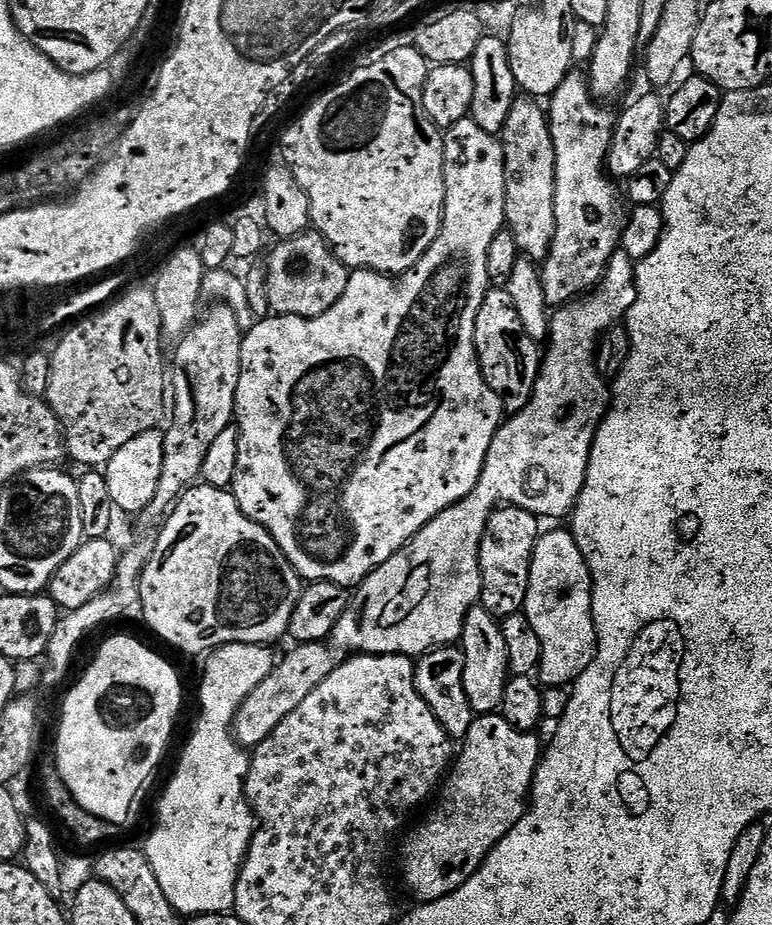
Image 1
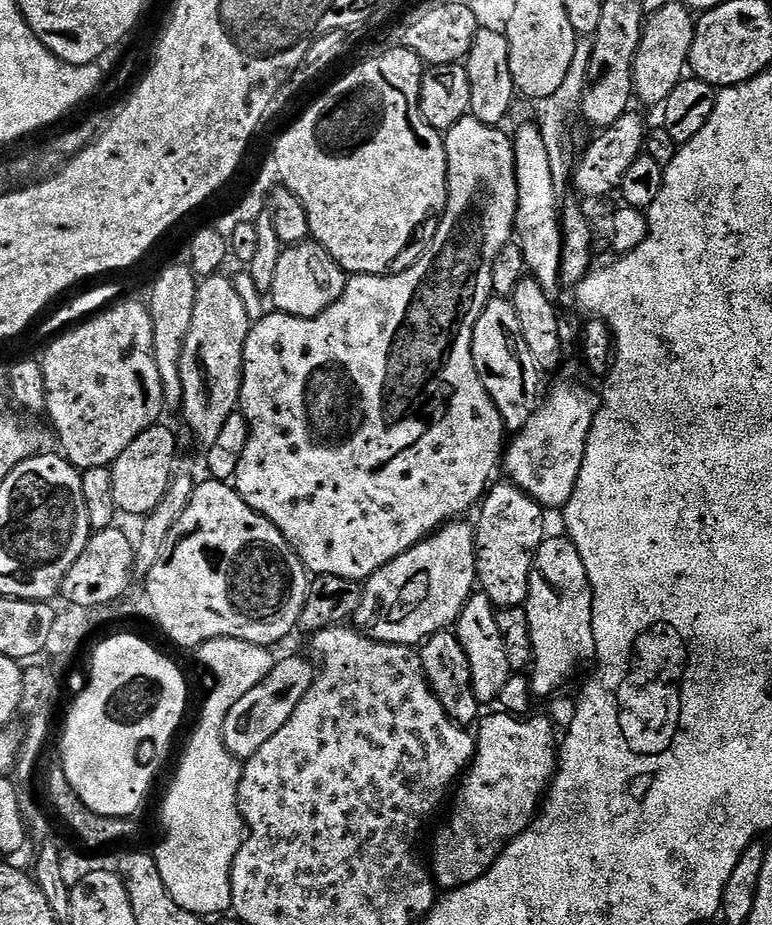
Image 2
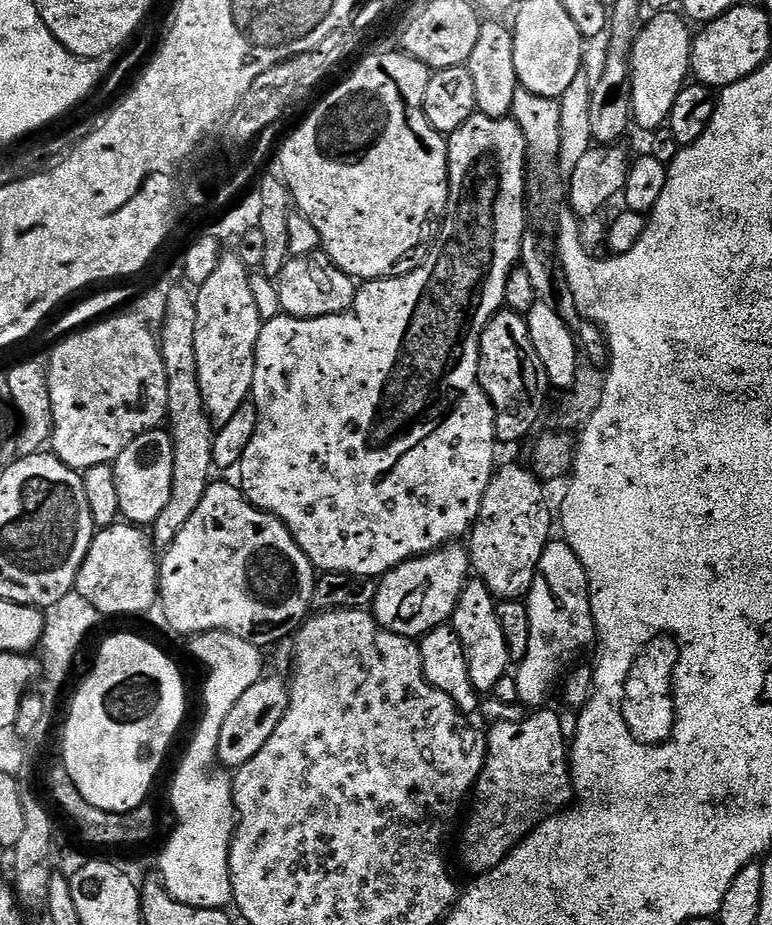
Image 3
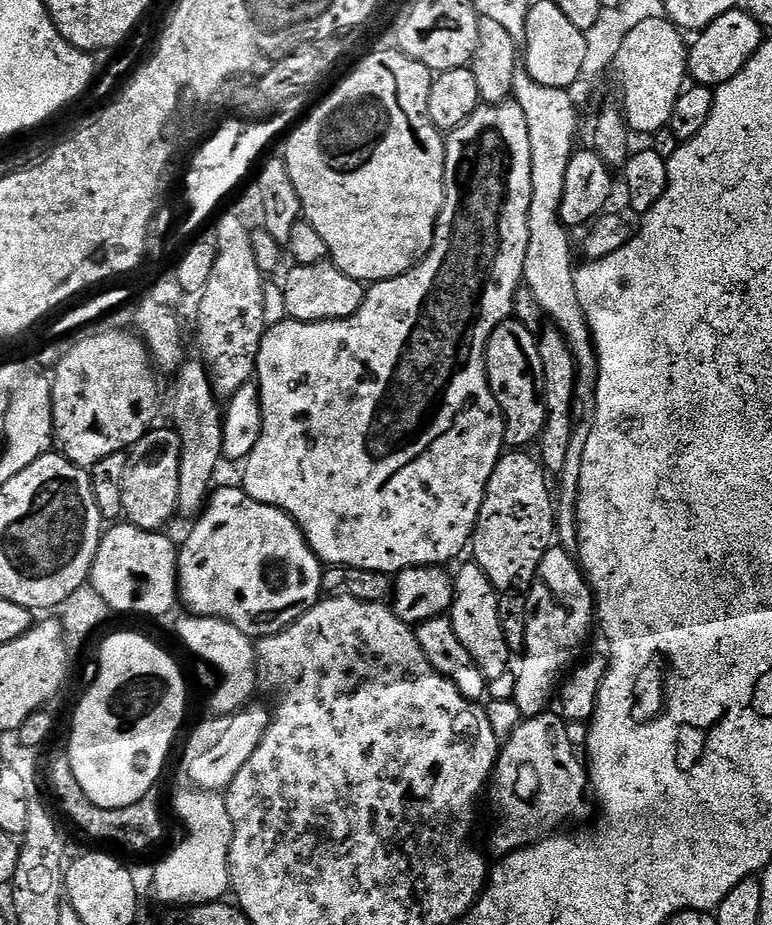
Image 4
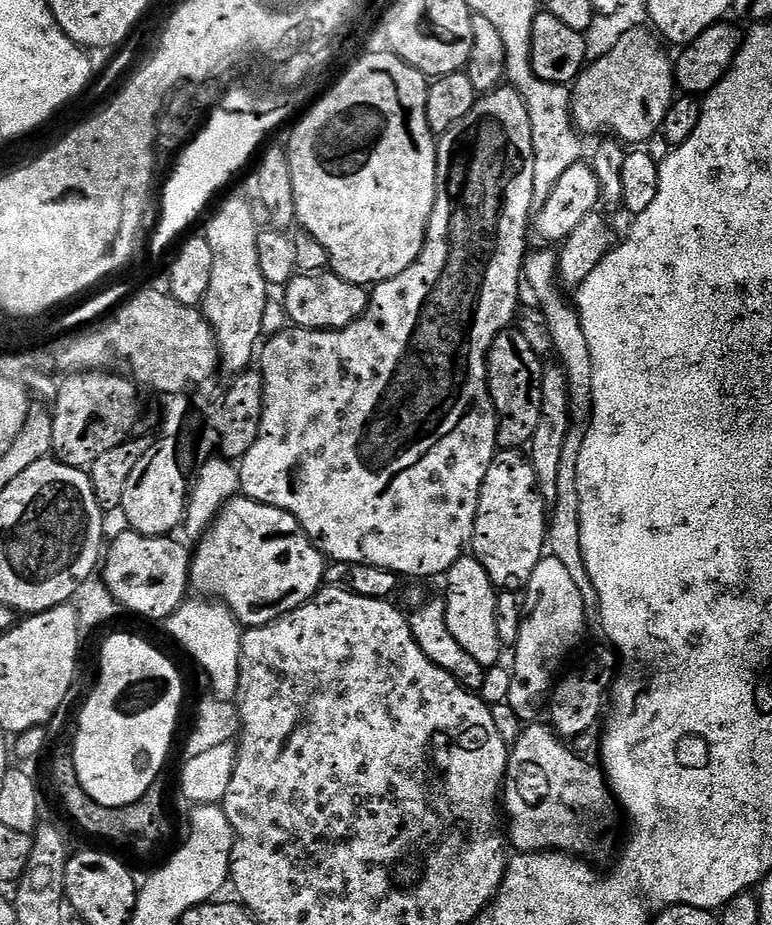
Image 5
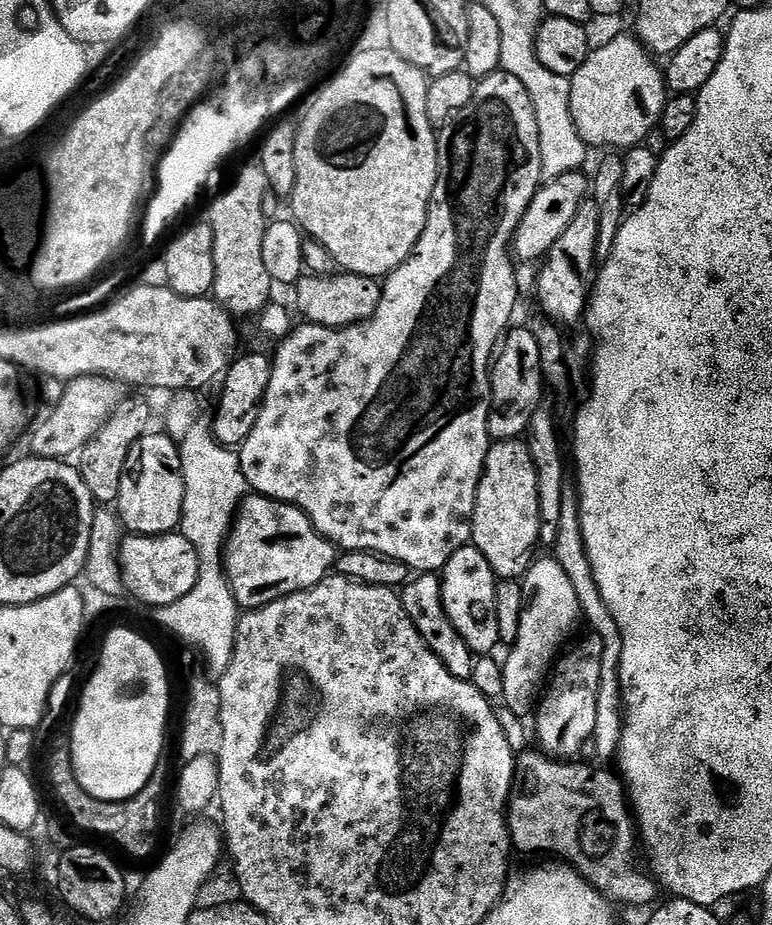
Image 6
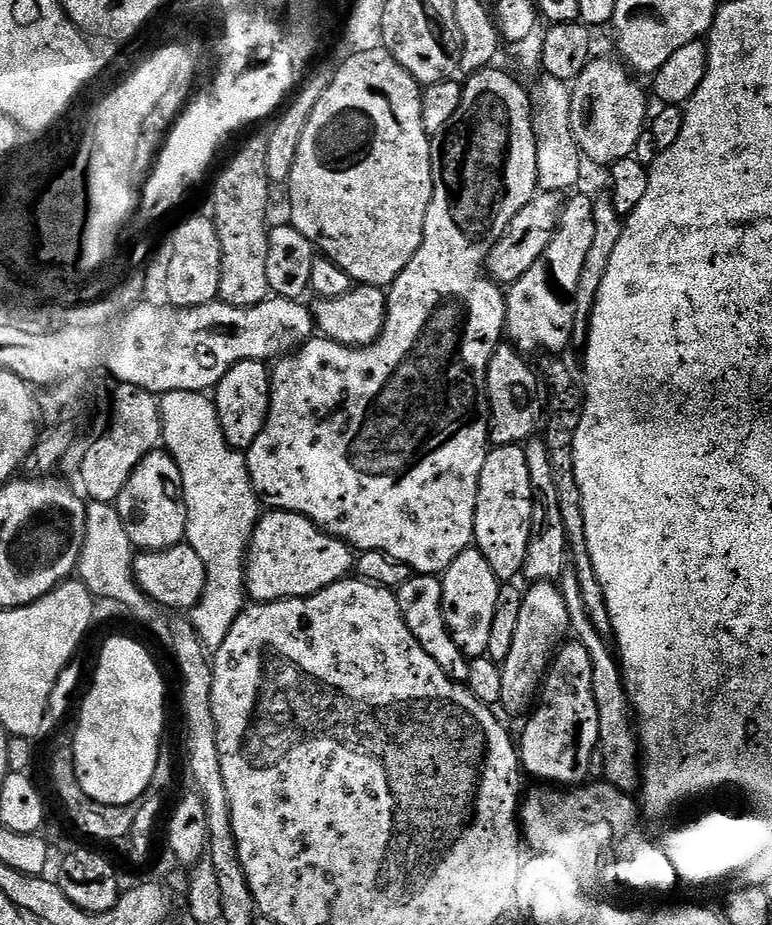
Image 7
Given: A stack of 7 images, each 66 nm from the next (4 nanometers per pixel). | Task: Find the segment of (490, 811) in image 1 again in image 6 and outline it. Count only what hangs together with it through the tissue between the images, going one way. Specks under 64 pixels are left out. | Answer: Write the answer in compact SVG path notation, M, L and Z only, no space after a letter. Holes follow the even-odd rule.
M539 750L533 752L520 752L516 762L516 779L512 781L512 794L508 802L508 832L512 836L512 846L519 852L557 852L561 861L567 862L575 868L593 888L603 892L609 900L620 904L648 904L658 893L658 884L651 875L640 873L640 868L632 864L636 856L636 844L638 848L638 825L634 819L634 813L630 807L630 797L622 783L621 777L615 771L607 772L608 768L597 766L591 768L588 764L576 764L580 762L561 762L553 757L544 755Z

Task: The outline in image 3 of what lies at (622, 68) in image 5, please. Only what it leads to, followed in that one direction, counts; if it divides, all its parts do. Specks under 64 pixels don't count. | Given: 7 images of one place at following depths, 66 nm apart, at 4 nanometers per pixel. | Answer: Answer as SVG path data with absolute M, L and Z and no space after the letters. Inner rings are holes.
M660 10L654 15L650 22L645 21L637 31L630 54L633 121L644 130L662 128L667 123L670 110L691 71L694 39L692 30L688 28L689 23L677 11Z

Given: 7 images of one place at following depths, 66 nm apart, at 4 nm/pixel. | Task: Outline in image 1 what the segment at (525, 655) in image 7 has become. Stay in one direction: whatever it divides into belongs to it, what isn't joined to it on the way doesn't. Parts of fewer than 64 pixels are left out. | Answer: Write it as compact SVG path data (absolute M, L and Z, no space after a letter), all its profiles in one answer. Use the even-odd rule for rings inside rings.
M545 531L536 541L530 566L528 593L522 611L528 617L530 626L534 626L534 634L538 634L544 651L540 659L539 679L544 679L552 688L560 688L563 684L571 685L575 682L596 660L596 627L592 617L592 572L571 531L547 532Z

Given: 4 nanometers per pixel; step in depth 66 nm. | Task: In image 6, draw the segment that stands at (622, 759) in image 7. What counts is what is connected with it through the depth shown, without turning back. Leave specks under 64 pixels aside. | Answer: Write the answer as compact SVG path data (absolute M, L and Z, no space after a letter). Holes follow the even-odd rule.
M566 484L562 492L562 506L559 508L559 534L556 543L552 546L552 554L562 570L566 571L567 578L574 585L574 592L578 596L581 615L596 632L595 637L601 646L600 661L602 662L602 682L599 683L597 703L597 717L595 718L594 734L592 735L592 750L595 750L601 763L608 764L619 755L621 730L623 728L623 692L620 688L621 654L624 649L624 638L616 628L613 616L597 590L592 568L589 566L588 556L585 553L584 536L581 533L580 499L577 489Z

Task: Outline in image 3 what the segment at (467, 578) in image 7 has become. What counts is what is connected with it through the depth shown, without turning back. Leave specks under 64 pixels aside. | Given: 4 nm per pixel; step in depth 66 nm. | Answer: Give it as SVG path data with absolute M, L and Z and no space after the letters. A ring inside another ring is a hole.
M479 578L469 579L452 612L450 626L458 634L462 642L462 650L466 654L466 662L470 666L470 680L474 682L476 691L488 694L493 691L501 679L506 676L510 667L506 637L502 634L502 626L498 622L496 605L498 601L492 591Z

